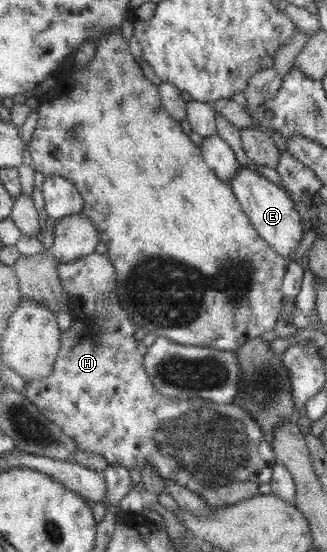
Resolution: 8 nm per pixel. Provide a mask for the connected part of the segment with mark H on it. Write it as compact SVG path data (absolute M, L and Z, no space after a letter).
M94 253L88 255L86 258L80 259L75 262L65 263L58 262L58 272L61 283L68 293L68 309L67 312L71 315L71 326L70 328L62 333L62 349L59 352L57 362L54 363L54 370L50 377L43 379L30 379L25 381L25 394L38 408L42 411L49 420L59 425L63 432L71 436L77 444L79 444L79 450L83 452L90 452L92 454L100 454L105 458L109 465L119 464L127 469L137 469L139 467L141 471L147 464L151 464L153 468L157 468L157 472L167 481L173 479L173 482L185 487L189 492L193 494L199 494L199 492L205 490L205 488L213 488L214 486L223 486L231 484L233 482L252 482L258 484L268 483L271 477L271 468L274 465L274 454L270 449L270 445L265 442L261 429L251 416L237 404L218 404L213 403L203 398L195 399L179 399L170 398L164 396L162 392L155 387L153 380L147 373L144 358L148 347L140 341L139 335L135 335L137 327L132 317L127 313L126 308L123 307L122 299L118 292L118 275L116 267L111 261L110 256L105 253Z

